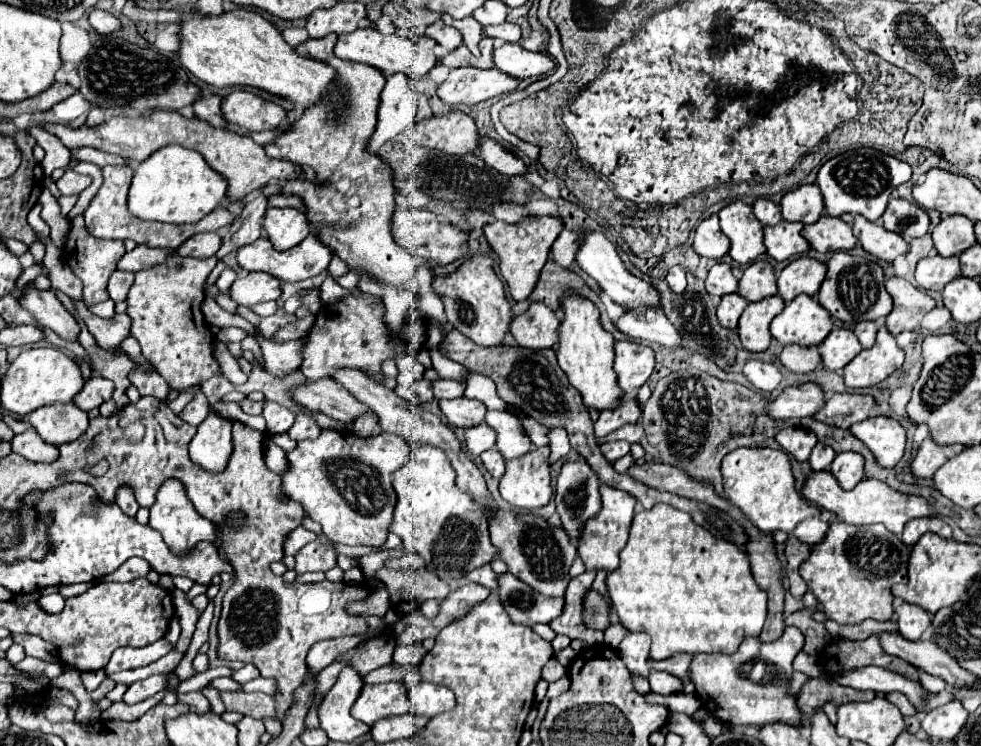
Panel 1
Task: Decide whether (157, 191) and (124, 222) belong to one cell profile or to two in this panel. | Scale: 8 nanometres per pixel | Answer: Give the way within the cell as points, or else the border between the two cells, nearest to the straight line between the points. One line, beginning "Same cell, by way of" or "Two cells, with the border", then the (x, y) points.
Two cells, with the border (134, 167), (132, 182), (127, 194), (127, 204), (130, 213), (138, 217), (138, 219), (147, 220), (147, 222), (188, 224), (197, 223), (207, 214)

